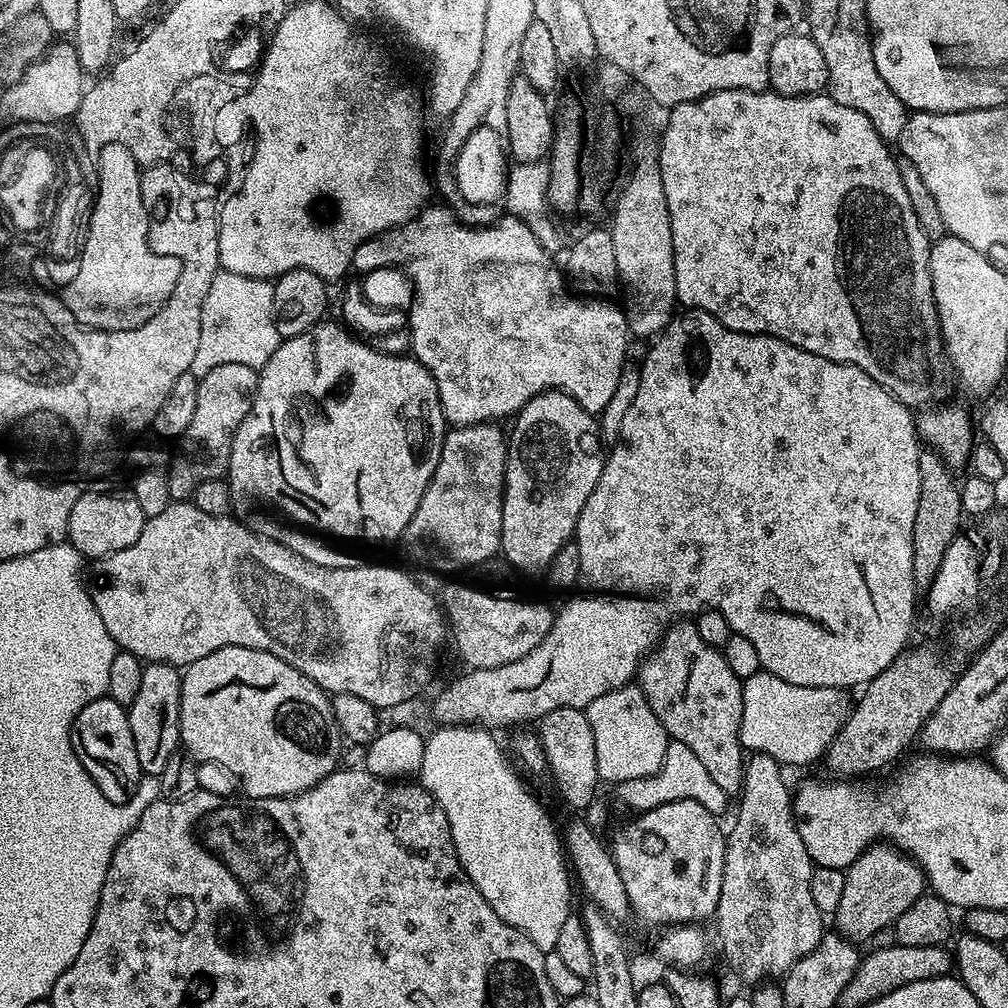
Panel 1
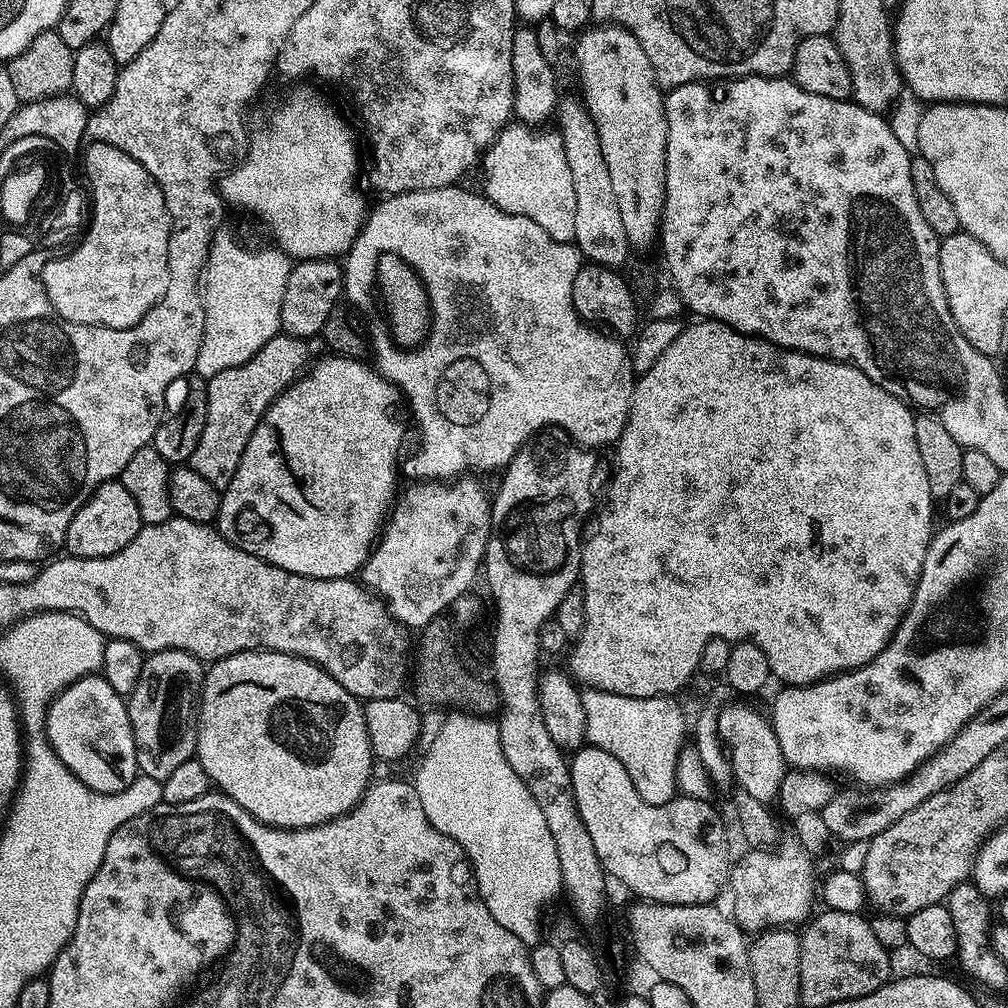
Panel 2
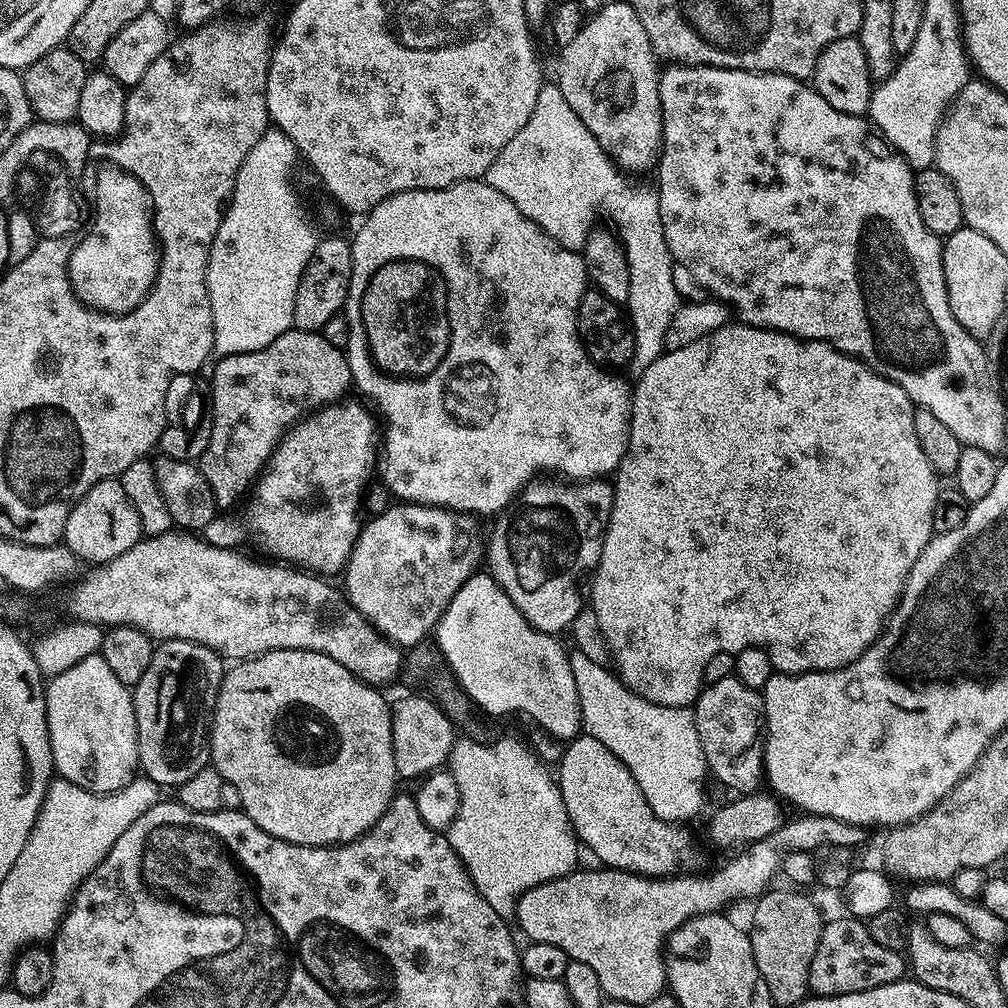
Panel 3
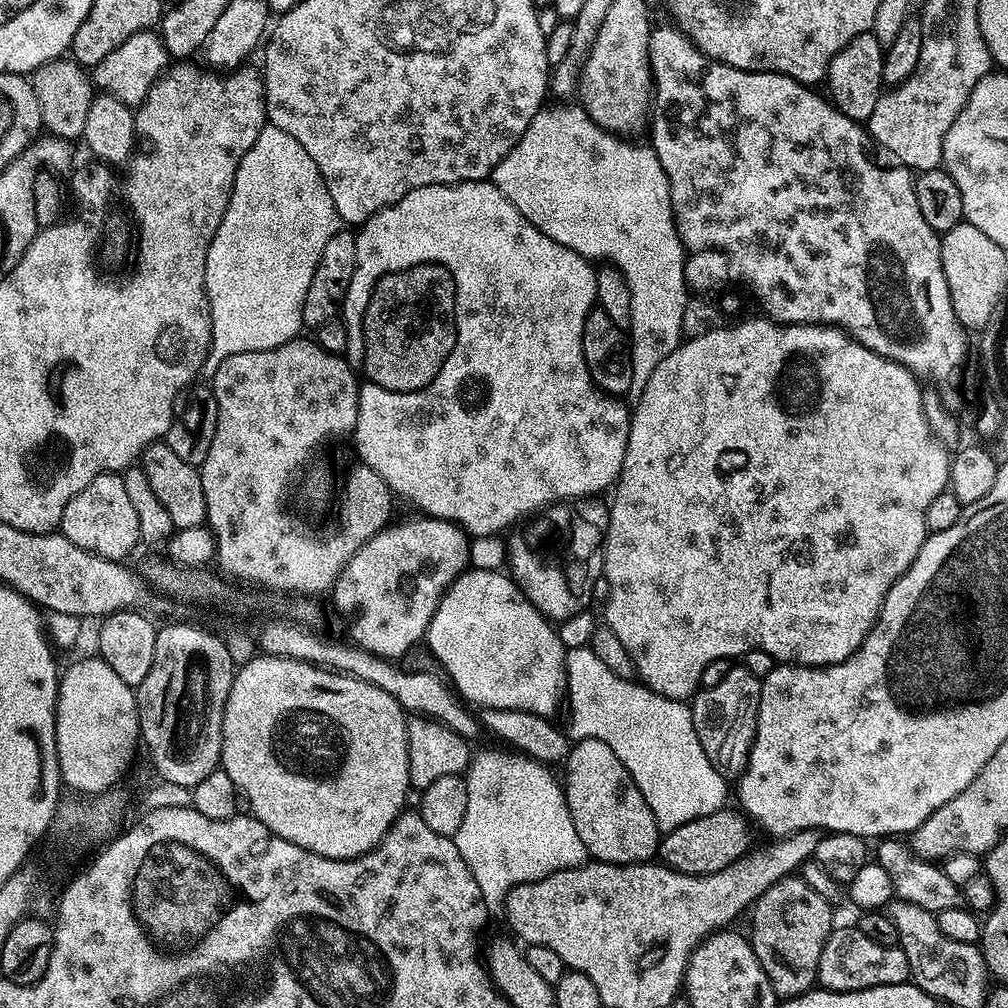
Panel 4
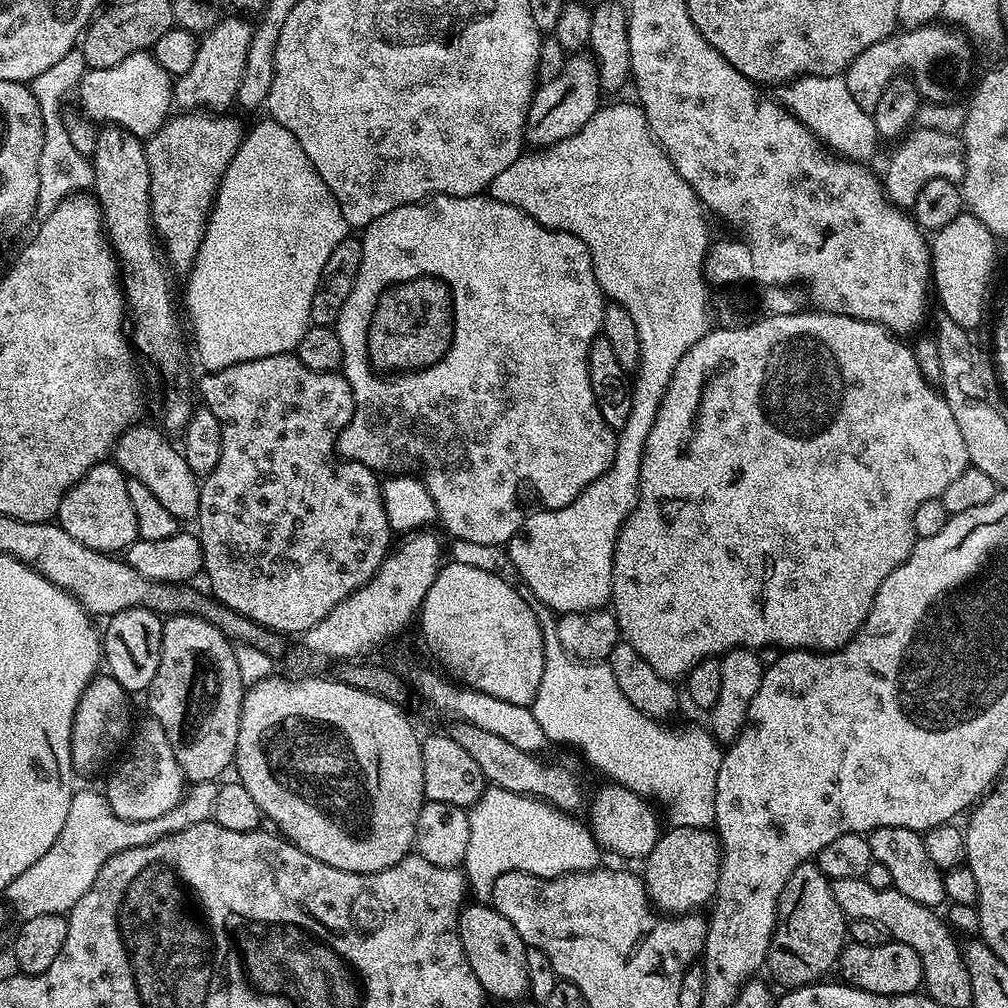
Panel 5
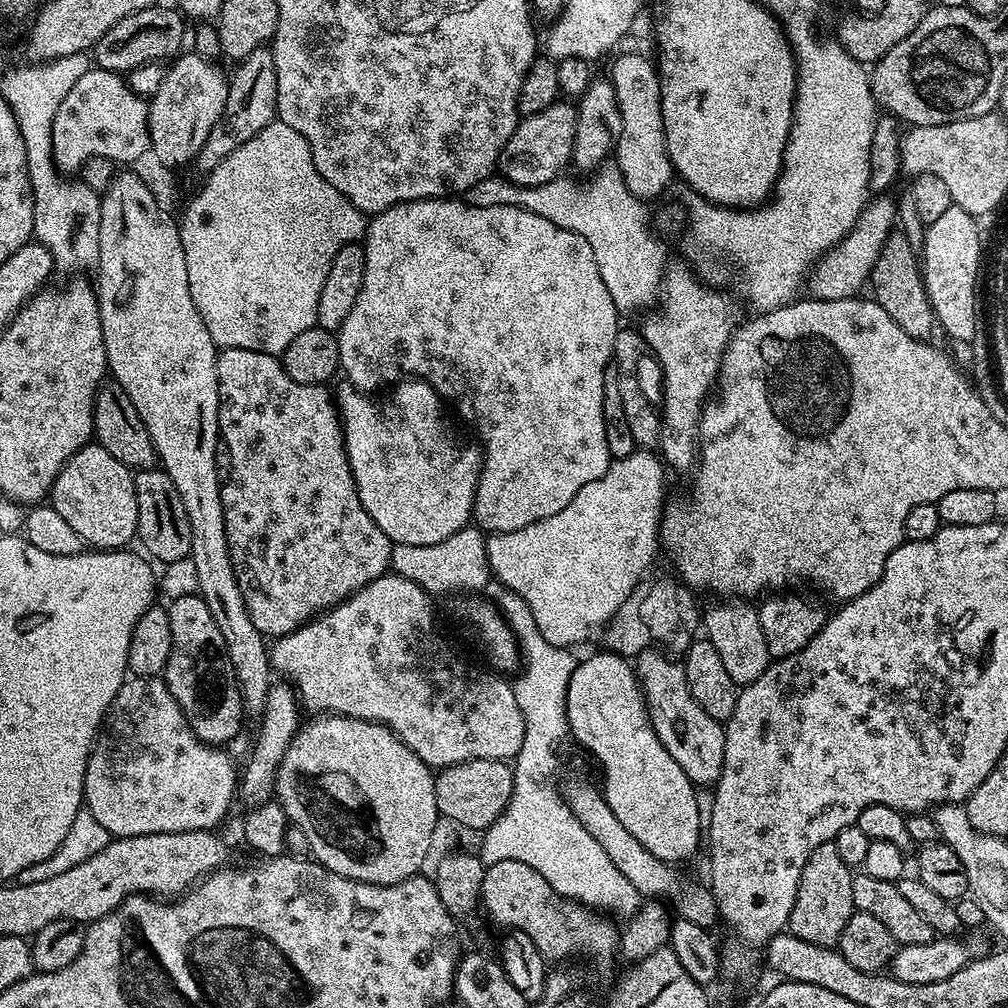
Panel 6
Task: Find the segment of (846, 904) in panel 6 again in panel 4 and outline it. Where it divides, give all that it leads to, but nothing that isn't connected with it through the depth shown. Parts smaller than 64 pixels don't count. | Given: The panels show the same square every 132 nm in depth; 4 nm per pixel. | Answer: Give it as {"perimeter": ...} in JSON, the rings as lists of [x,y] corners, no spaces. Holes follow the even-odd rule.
{"perimeter":[[[800,874],[783,876],[769,886],[752,905],[750,943],[777,997],[791,998],[813,991],[817,983],[822,948],[834,927],[832,912],[833,905],[822,898],[814,886],[806,883]]]}

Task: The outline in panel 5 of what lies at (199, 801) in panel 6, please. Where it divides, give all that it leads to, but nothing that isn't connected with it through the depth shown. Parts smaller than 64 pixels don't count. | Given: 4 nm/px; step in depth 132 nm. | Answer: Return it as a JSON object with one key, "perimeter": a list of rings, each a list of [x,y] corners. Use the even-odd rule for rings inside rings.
{"perimeter":[[[151,718],[145,720],[145,724],[140,724],[137,728],[135,725],[130,736],[130,743],[127,745],[127,748],[129,747],[128,757],[113,770],[112,777],[108,780],[108,788],[106,787],[107,804],[121,822],[142,824],[156,820],[160,815],[164,815],[178,806],[186,791],[186,777],[174,758],[174,750],[162,730],[162,726]]]}

